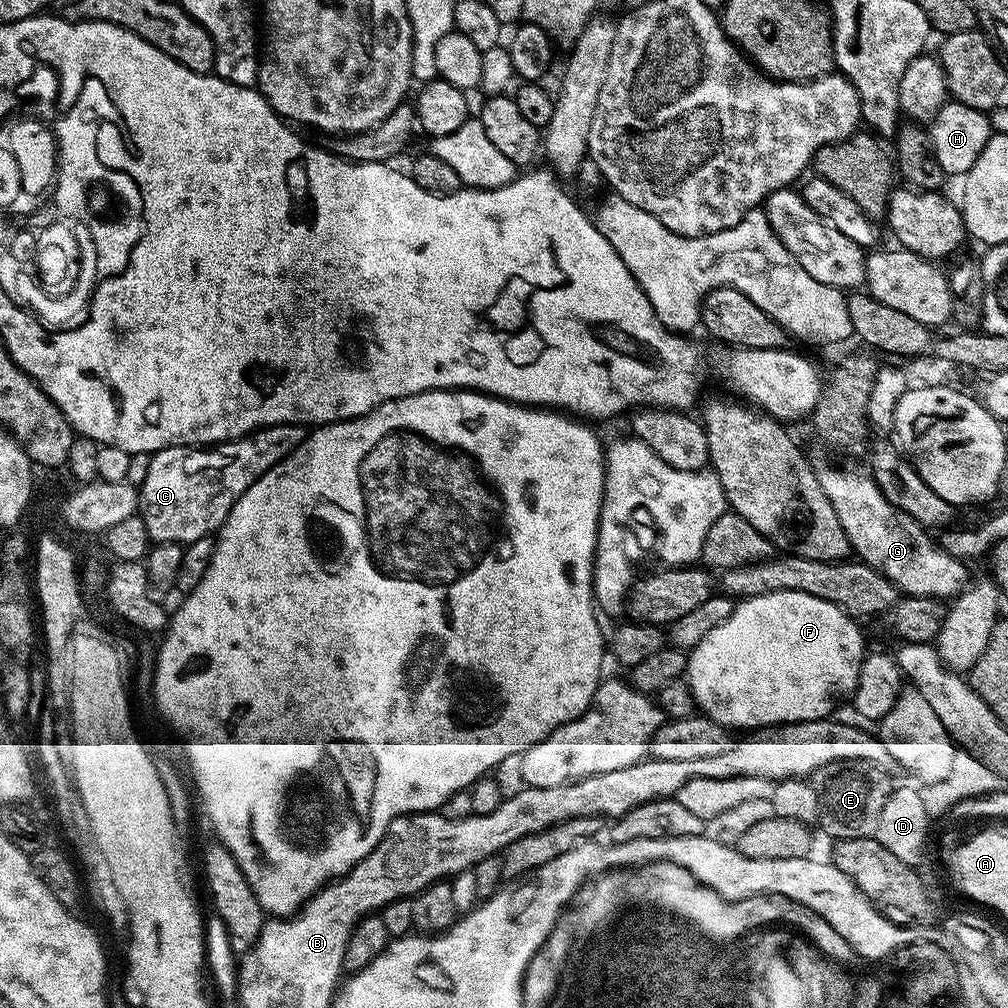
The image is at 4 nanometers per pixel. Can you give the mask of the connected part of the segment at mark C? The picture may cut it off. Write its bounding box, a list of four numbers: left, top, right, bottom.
[138,424,305,546]

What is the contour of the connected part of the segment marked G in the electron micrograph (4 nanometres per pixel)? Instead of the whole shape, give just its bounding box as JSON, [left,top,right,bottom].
[816,466,968,602]

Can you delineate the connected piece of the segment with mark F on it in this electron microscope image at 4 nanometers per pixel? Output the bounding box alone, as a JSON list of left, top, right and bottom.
[686,590,866,730]

